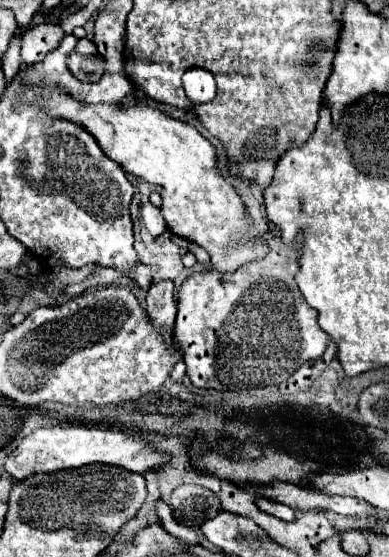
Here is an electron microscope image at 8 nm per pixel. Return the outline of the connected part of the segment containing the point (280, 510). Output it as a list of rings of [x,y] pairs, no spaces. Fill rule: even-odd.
[[[257,496],[257,506],[259,506],[259,510],[263,510],[271,516],[277,516],[281,520],[293,520],[293,514],[295,514],[289,506],[281,504],[281,502],[275,502],[275,500],[269,500],[265,496]]]

